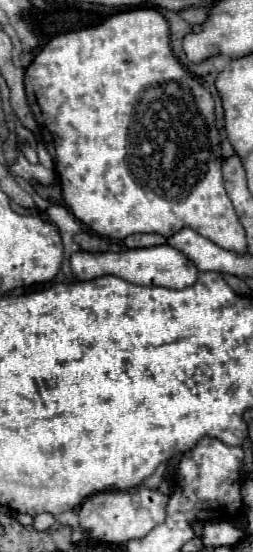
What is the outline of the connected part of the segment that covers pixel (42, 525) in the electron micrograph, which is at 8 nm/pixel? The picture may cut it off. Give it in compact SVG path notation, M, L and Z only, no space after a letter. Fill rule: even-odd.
M40 513L40 515L34 517L32 527L34 527L36 531L48 531L54 523L56 523L56 521L54 521L54 515L50 515L50 513Z

